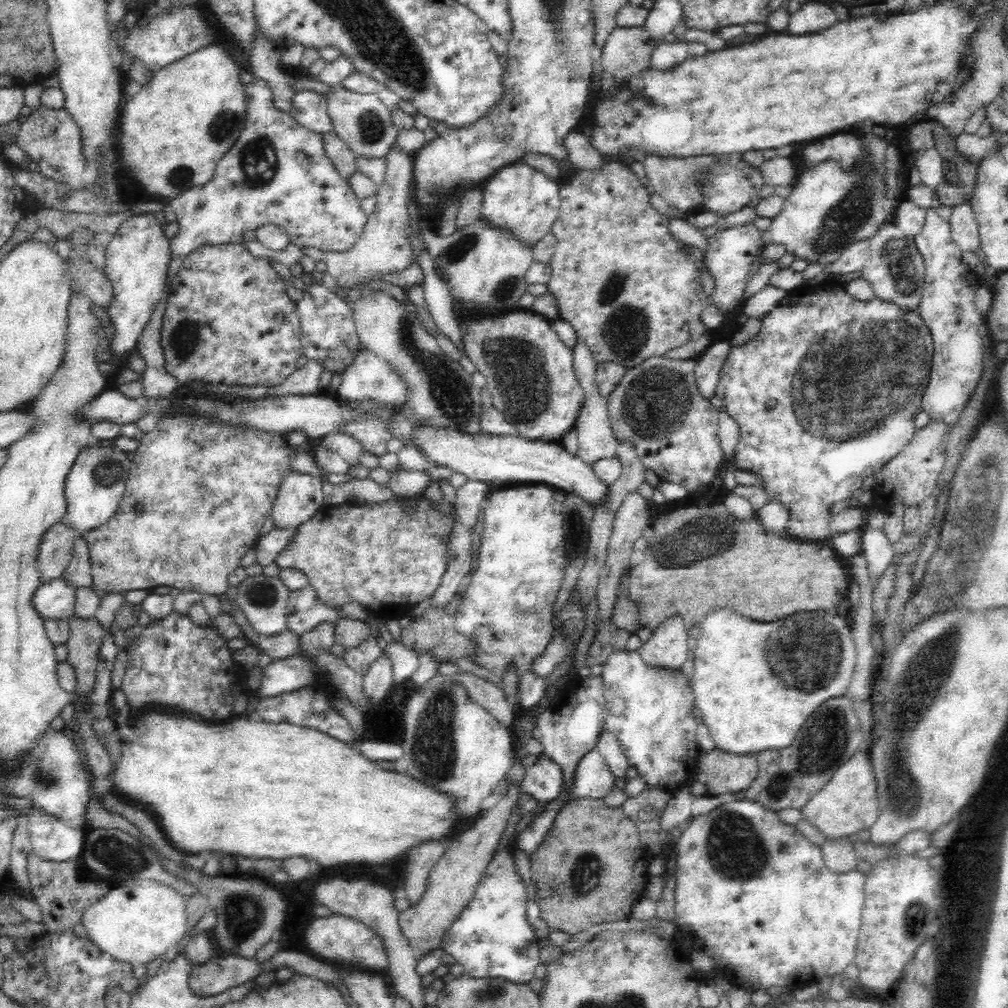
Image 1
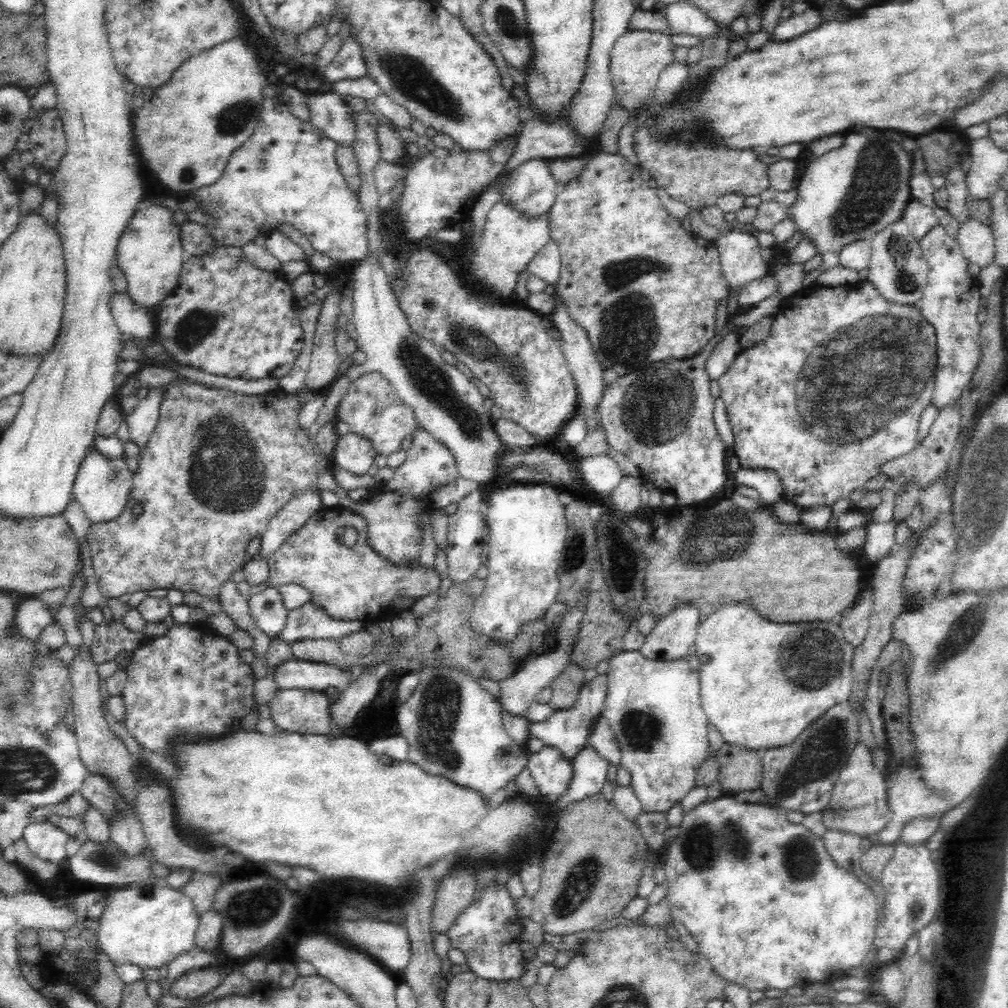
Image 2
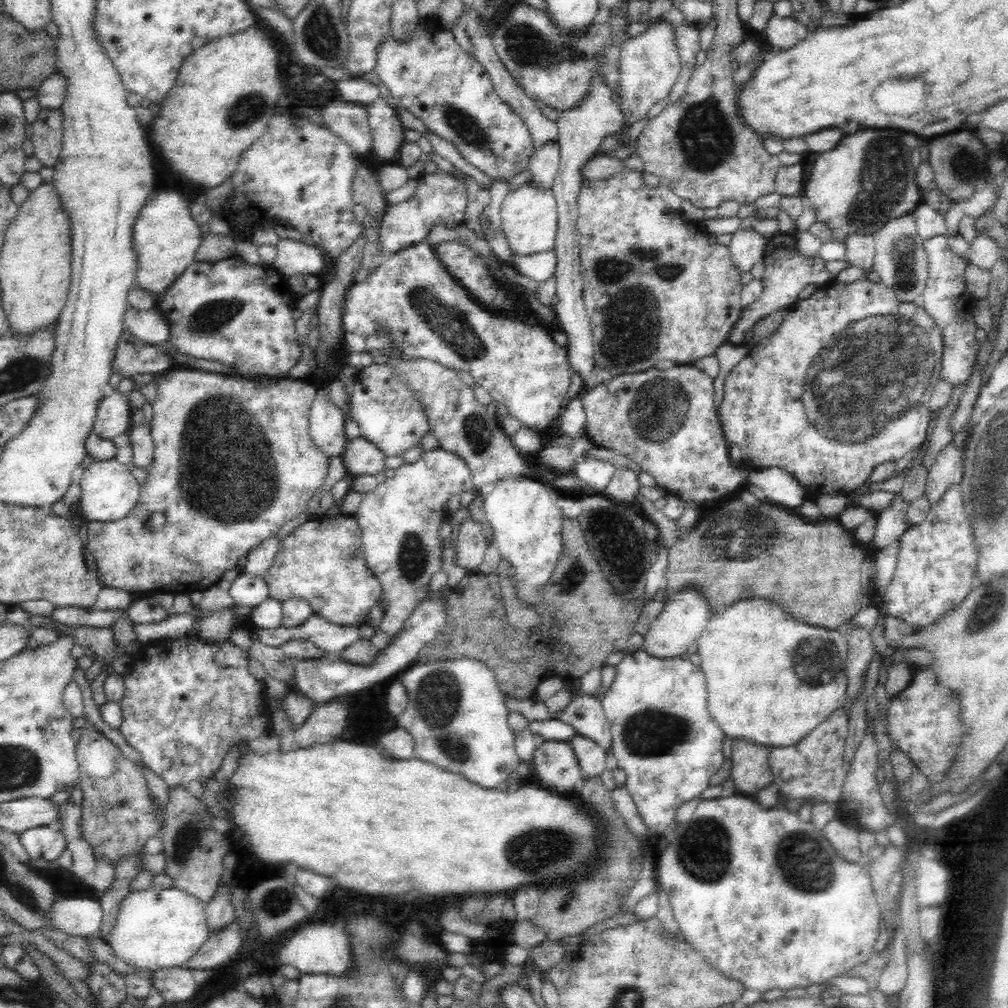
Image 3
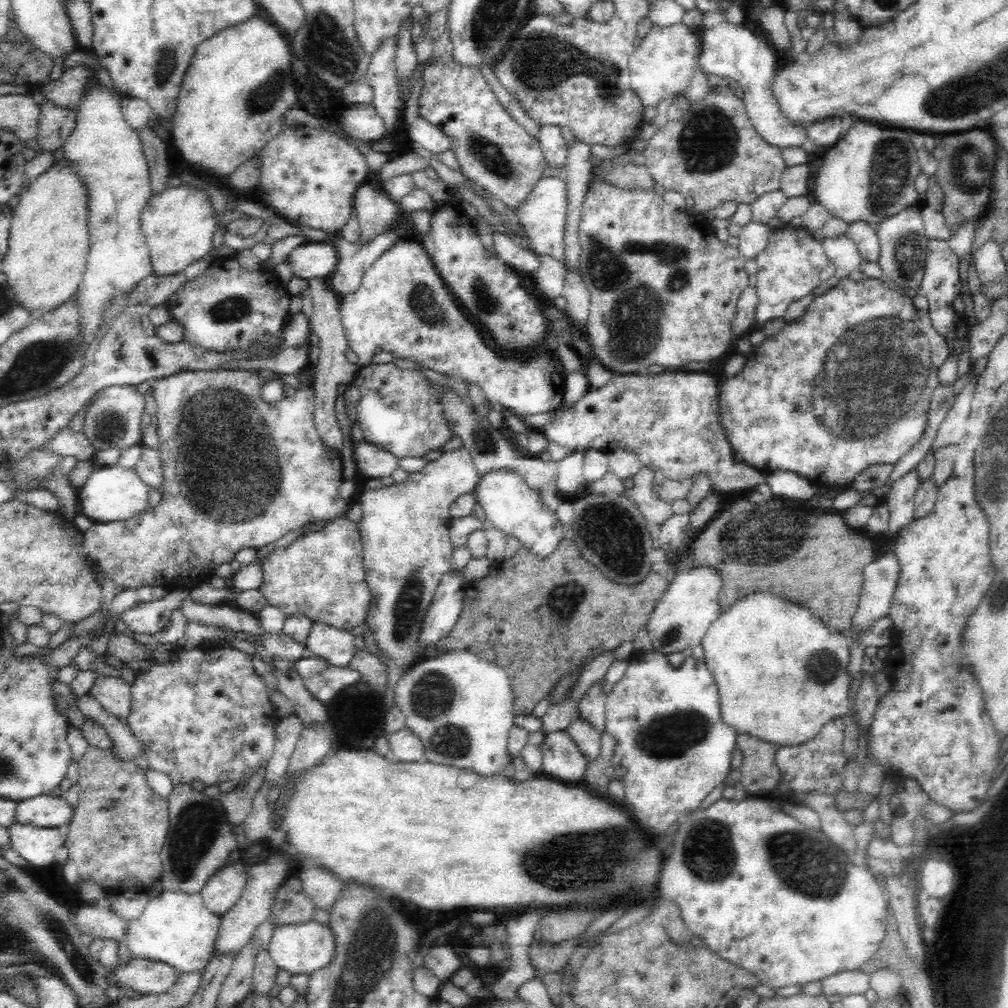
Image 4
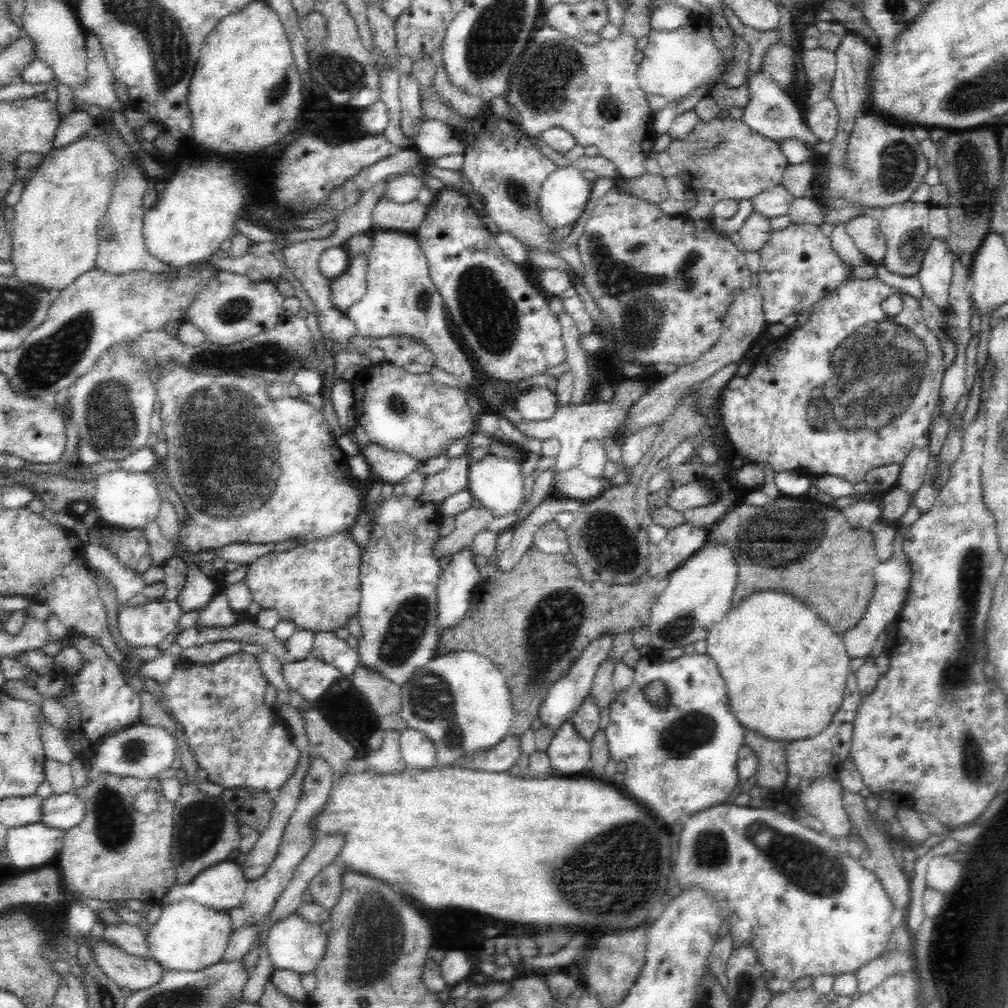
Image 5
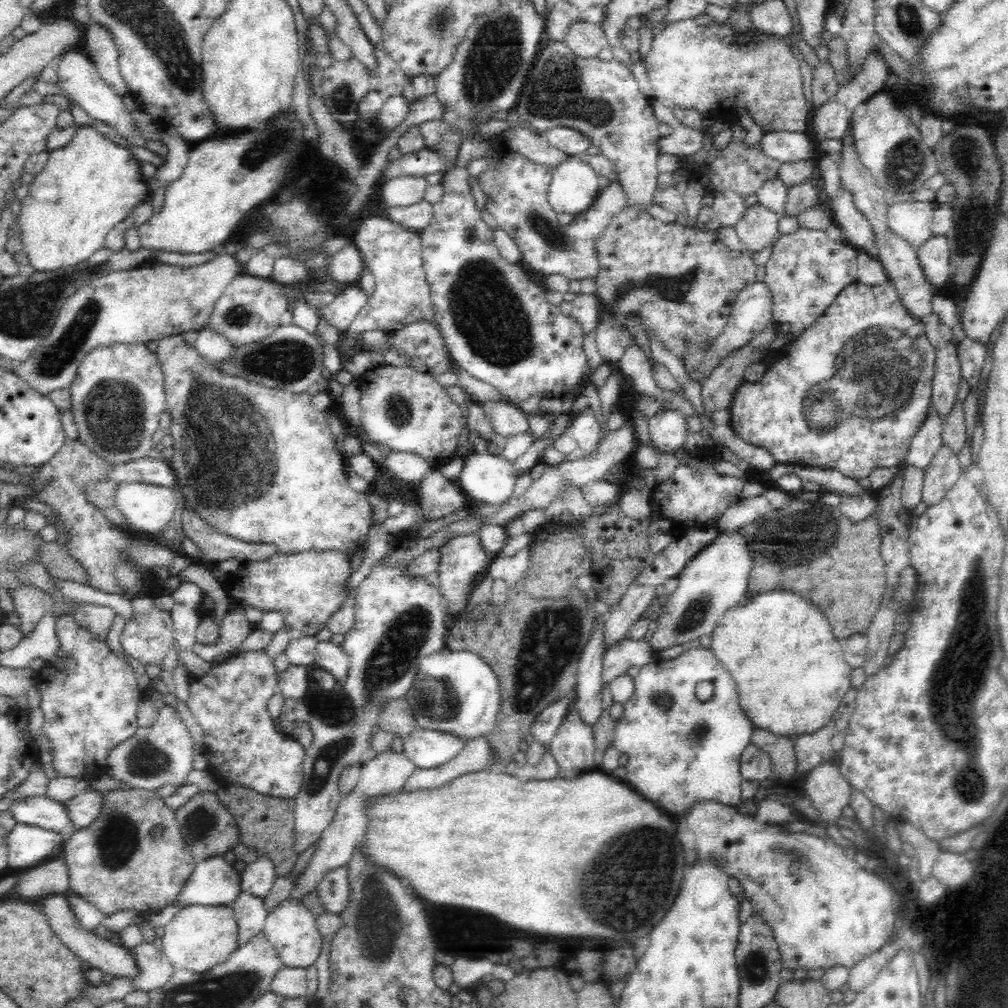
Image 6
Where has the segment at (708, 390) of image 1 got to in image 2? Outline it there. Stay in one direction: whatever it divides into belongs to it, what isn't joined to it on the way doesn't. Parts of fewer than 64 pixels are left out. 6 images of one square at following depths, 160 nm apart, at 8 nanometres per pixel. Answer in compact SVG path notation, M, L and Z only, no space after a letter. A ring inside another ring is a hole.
M734 327L728 333L720 338L717 346L714 348L712 355L706 360L706 373L712 380L719 378L730 368L730 364L734 362L734 358L742 352L740 343L738 343L742 329Z

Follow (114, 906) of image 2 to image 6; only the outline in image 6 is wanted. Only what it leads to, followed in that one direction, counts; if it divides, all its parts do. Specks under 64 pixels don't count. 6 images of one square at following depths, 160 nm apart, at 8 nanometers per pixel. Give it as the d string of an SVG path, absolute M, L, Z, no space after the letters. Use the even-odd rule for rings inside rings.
M190 905L177 907L175 915L163 926L162 954L176 969L202 973L224 962L238 946L238 925L228 905Z

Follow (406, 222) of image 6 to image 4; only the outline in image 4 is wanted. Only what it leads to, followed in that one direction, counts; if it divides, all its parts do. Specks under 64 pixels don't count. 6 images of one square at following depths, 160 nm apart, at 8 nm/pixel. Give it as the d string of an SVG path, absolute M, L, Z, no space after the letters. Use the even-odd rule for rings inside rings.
M364 180L356 189L353 210L361 229L358 243L365 243L394 226L403 212L397 201L393 201L384 190L368 180Z

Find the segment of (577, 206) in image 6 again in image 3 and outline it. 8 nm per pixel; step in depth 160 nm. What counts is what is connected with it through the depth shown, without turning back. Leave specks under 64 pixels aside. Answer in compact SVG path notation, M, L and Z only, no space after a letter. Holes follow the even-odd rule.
M527 182L509 191L500 209L501 229L513 253L531 255L554 249L558 215L556 199L551 188L542 189L534 183Z

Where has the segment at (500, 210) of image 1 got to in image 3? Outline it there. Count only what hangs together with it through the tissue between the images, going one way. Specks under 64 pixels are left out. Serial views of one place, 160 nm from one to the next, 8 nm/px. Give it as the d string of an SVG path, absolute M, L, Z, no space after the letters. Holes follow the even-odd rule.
M558 141L547 142L538 147L528 162L528 172L532 174L530 183L542 187L551 188L560 168L560 145Z

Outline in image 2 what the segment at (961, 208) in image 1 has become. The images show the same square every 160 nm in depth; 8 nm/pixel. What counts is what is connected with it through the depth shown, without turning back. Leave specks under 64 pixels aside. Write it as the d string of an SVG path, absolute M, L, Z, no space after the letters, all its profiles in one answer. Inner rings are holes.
M968 216L964 224L959 224L956 240L969 263L984 268L994 260L994 237L988 225Z

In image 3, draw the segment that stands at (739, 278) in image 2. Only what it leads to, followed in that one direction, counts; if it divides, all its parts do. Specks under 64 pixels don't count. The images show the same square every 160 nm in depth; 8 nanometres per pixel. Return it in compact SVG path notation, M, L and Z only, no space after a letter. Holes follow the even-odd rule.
M754 229L737 230L728 244L730 257L740 272L750 272L765 253L768 238Z

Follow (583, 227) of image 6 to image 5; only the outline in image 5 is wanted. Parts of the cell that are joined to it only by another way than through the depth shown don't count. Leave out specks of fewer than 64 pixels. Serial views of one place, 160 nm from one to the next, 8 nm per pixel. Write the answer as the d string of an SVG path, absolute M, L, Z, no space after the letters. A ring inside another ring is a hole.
M488 105L483 107L484 111L477 113L472 118L467 119L462 115L462 126L456 129L455 132L459 134L462 143L464 143L464 162L462 162L461 171L464 176L472 183L475 192L479 192L484 200L485 210L488 212L490 218L498 224L498 228L505 233L510 233L514 238L517 238L524 246L532 246L542 252L554 253L554 248L560 244L552 236L555 228L550 227L542 215L540 215L540 205L538 196L542 182L548 178L548 175L557 169L557 164L550 160L544 153L542 153L534 143L533 138L528 136L525 132L519 129L517 123L513 121L504 121L494 117Z

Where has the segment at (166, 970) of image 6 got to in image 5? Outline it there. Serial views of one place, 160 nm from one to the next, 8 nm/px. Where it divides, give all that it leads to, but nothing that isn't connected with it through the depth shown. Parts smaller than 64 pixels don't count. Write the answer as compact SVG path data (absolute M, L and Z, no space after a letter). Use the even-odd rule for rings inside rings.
M122 922L118 925L104 924L102 940L116 945L132 956L141 956L150 960L150 949L146 945L146 934L138 925Z

